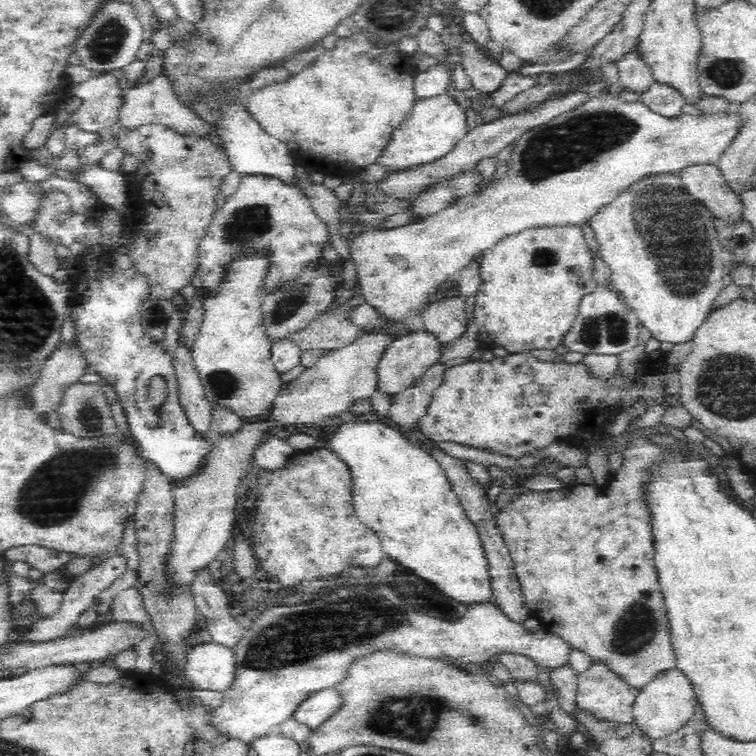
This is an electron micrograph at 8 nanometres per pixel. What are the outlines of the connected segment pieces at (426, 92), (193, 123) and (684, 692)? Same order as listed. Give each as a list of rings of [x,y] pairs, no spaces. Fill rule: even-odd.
[[[436,64],[427,71],[416,71],[412,78],[412,93],[417,99],[445,93],[451,81],[450,77],[450,72],[441,64]]]
[[[157,75],[149,82],[139,81],[135,85],[130,84],[126,89],[125,103],[122,107],[121,122],[128,128],[140,126],[140,124],[156,123],[171,128],[180,135],[190,135],[196,139],[208,140],[212,136],[219,137],[219,128],[214,123],[206,122],[196,112],[190,111],[174,96],[174,89],[170,88],[170,81],[164,75]]]
[[[674,668],[660,674],[656,679],[641,687],[640,694],[632,704],[633,720],[650,740],[662,738],[678,728],[682,728],[697,710],[694,691],[690,682]]]

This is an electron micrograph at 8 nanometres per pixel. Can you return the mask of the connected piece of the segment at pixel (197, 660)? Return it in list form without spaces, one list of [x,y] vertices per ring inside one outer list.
[[[215,643],[190,647],[183,674],[200,690],[226,692],[237,675],[234,651]]]

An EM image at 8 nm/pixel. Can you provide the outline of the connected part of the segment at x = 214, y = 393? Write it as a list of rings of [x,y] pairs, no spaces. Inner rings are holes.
[[[246,257],[245,260],[236,261],[229,270],[229,277],[220,288],[220,293],[205,296],[203,302],[203,325],[199,330],[197,339],[191,346],[191,359],[201,381],[205,400],[219,408],[226,408],[242,420],[260,416],[269,412],[270,406],[280,395],[283,383],[281,376],[275,370],[270,359],[270,346],[272,342],[259,324],[259,303],[262,297],[258,293],[259,283],[262,282],[263,271],[266,270],[266,261],[258,257]]]

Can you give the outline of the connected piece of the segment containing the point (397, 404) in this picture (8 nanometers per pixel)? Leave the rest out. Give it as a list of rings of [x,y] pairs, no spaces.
[[[438,362],[431,366],[412,388],[392,399],[389,417],[398,431],[418,430],[421,419],[426,416],[432,403],[433,392],[442,385],[444,370],[444,364]]]

